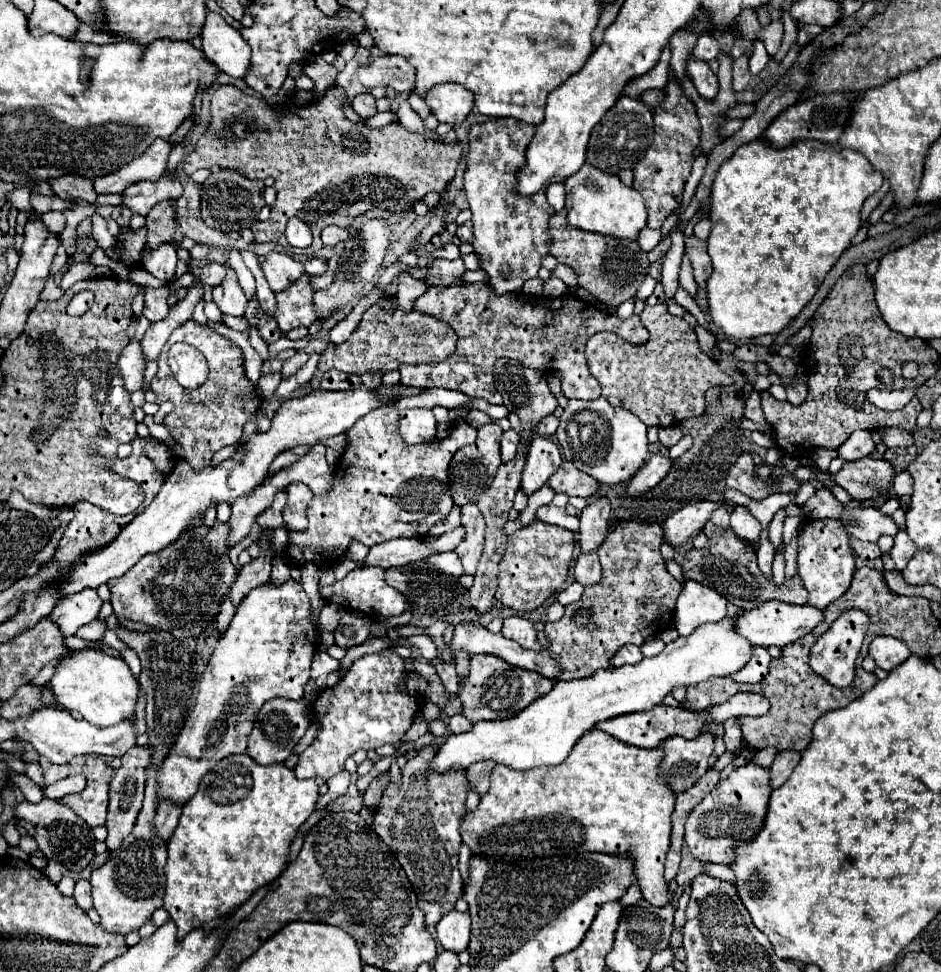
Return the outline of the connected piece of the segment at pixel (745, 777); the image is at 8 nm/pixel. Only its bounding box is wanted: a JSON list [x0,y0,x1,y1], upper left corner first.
[684,763,772,865]

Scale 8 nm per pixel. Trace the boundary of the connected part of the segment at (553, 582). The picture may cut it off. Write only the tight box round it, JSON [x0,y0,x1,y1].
[496,519,574,611]

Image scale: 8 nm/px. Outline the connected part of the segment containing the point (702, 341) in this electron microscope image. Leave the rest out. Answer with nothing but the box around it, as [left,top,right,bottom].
[694,323,720,361]

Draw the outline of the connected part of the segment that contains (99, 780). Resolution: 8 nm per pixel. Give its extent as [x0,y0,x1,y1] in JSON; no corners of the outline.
[62,755,116,827]

